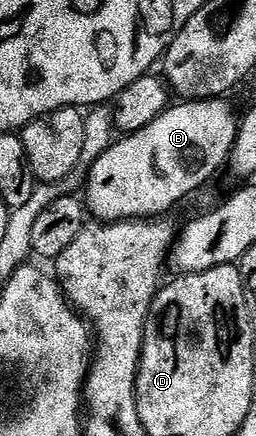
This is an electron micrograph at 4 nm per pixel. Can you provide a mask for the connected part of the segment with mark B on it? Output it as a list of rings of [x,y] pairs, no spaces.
[[[221,97],[173,103],[147,128],[112,142],[103,156],[97,158],[93,168],[87,171],[84,198],[89,213],[103,222],[153,219],[171,213],[176,204],[200,189],[222,166],[227,165],[240,125],[239,115],[228,101]]]

